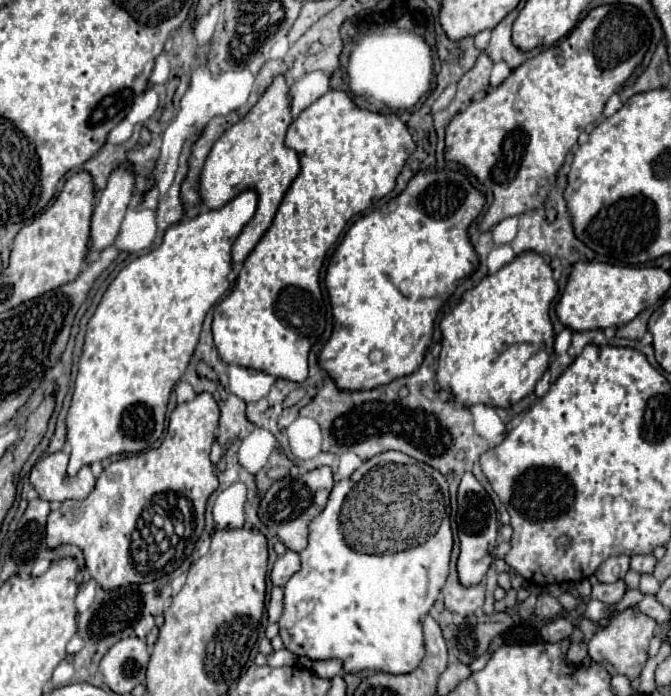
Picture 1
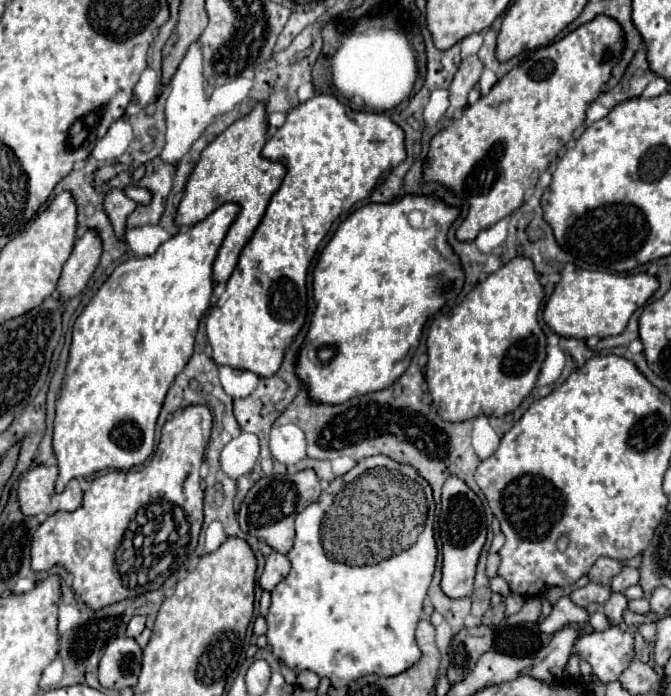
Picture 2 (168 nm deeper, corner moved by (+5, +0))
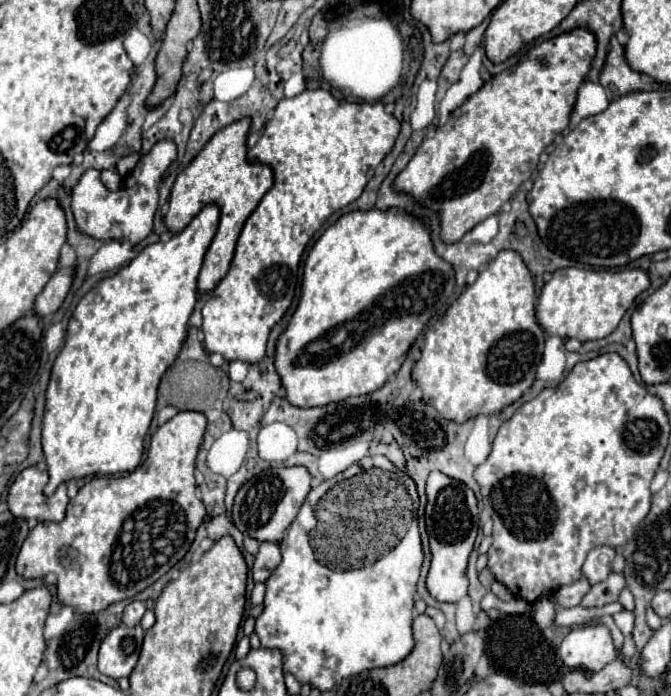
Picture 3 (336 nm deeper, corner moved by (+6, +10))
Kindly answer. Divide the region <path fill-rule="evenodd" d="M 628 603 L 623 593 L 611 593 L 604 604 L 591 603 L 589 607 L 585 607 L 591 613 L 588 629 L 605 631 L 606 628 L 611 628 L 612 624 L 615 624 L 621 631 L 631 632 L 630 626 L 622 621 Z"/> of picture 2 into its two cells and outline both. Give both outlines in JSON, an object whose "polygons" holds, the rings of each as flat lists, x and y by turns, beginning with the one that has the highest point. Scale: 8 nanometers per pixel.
{"polygons":[[[611,593,610,597,608,597,607,602,604,604,601,603,591,603,589,607,585,607,591,614,594,612,601,612,609,617,612,624,615,624,620,628,621,631,631,632,630,626,627,626,625,622,623,622,624,613,628,607,628,601,626,600,625,595,623,593]],[[594,612,591,614,588,629,595,631,605,631,606,628,611,628,611,626,611,620,609,620,609,617,606,617,604,613]]]}

